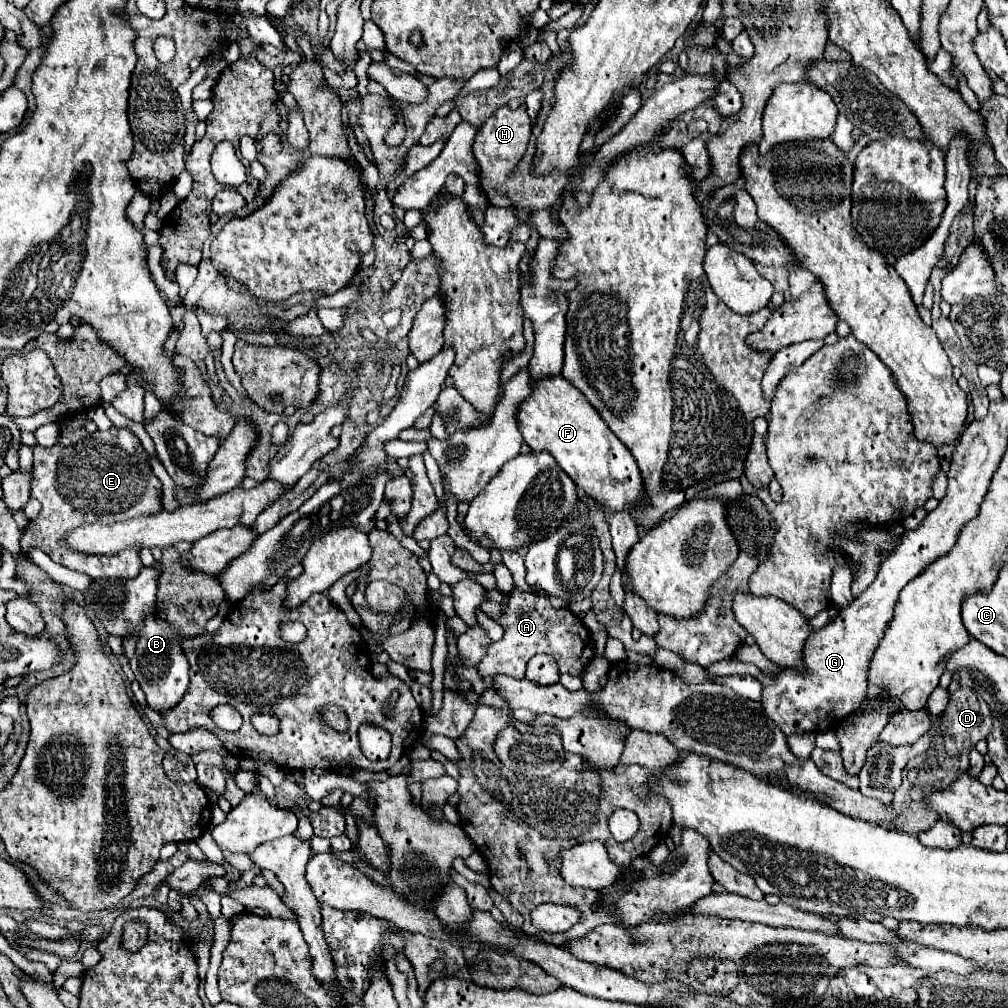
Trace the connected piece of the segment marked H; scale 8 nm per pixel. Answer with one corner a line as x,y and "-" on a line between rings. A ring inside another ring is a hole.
522,103
516,111
510,111
506,105
500,107
494,115
488,118
474,139
474,157
480,167
480,187
486,193
488,201
496,207
508,207
510,201
506,199
506,175
512,173
516,163
526,151
528,139
530,139
532,121
526,113
526,105

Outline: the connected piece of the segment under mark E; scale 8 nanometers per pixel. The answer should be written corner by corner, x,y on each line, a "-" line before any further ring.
84,427
76,431
64,429
54,447
34,447
32,475
30,495
42,503
42,511
24,529
20,539
22,549
38,547
48,553
52,561
86,573
92,579
132,579
140,573
140,549
128,549
114,557
92,557
72,553
60,543
60,537
64,537
68,529
84,523
112,523
132,519
136,515
160,513
162,483
152,473
148,453
130,429
110,427
108,431
96,433
88,433

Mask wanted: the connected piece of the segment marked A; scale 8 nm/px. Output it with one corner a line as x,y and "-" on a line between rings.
512,589
504,605
496,601
484,601
480,605
480,611
484,611
488,617
498,621
504,629
504,637
488,645
488,653
478,665
480,675
504,673
512,677
524,677
528,661
534,655
546,653
556,659
560,673
582,677
584,665
588,665
594,657
594,641
590,631
584,627
584,623
580,623
580,619
568,607
560,607
560,609
552,607
550,595
540,597
520,589

